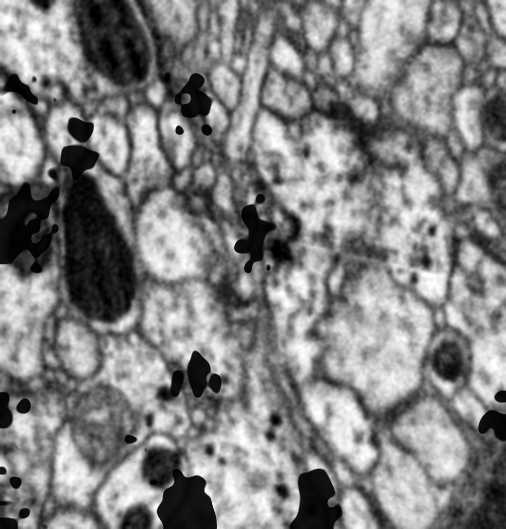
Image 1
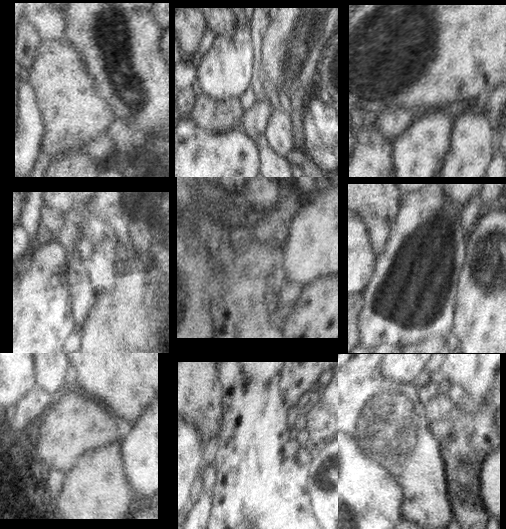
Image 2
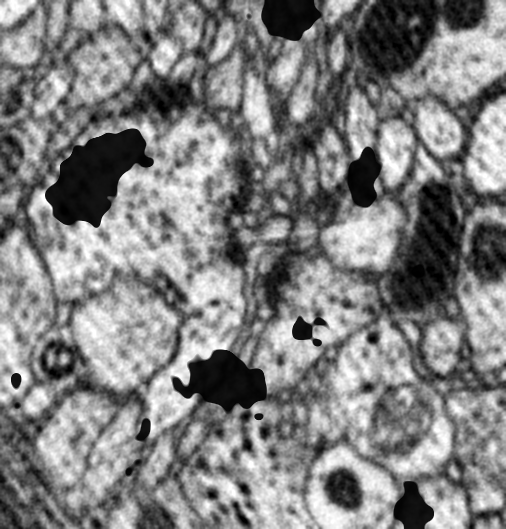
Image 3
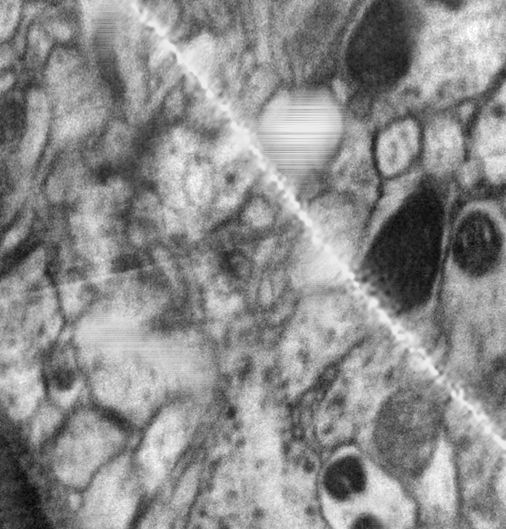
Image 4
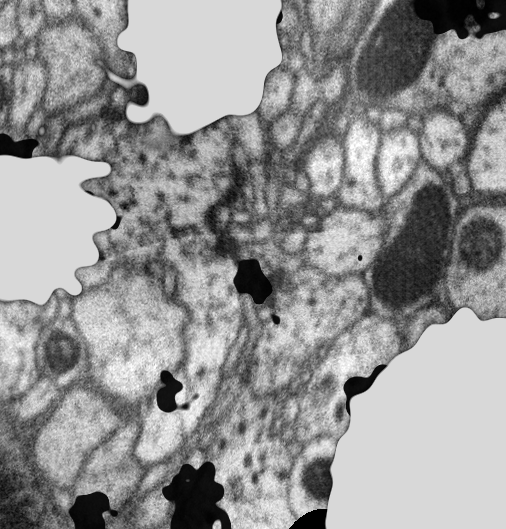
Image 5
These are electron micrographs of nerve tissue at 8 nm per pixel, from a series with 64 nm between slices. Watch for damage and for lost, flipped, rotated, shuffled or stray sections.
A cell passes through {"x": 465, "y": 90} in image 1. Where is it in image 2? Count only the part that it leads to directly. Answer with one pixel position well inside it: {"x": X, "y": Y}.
{"x": 27, "y": 145}

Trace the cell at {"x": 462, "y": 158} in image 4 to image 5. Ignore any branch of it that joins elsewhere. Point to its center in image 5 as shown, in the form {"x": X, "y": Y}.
{"x": 446, "y": 142}

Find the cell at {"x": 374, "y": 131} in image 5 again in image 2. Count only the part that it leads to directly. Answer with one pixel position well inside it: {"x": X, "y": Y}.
{"x": 367, "y": 188}

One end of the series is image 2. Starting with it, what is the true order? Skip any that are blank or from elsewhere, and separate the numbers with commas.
2, 4, 1, 5, 3

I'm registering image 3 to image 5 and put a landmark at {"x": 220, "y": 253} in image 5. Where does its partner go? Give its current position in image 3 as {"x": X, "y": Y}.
{"x": 225, "y": 258}

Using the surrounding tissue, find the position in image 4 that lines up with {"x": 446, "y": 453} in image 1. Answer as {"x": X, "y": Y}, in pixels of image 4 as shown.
{"x": 71, "y": 459}

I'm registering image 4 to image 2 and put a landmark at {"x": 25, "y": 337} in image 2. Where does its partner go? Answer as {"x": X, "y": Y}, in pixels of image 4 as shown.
{"x": 13, "y": 335}

